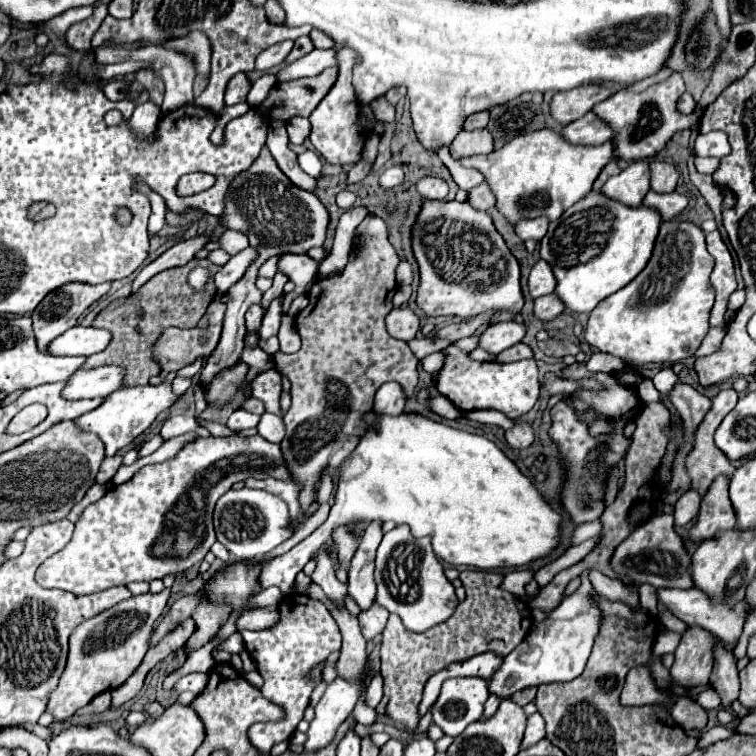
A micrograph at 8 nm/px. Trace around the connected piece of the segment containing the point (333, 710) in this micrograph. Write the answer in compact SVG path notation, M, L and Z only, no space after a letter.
M336 677L332 683L328 683L322 699L314 707L316 717L308 729L308 741L304 743L306 751L322 749L334 739L340 723L352 715L360 693L362 693L362 679L346 681L342 677Z

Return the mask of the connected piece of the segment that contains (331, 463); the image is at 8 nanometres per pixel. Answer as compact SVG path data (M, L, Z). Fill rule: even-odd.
M368 215L354 233L354 243L352 243L346 269L334 277L314 281L308 291L310 305L296 315L296 329L302 337L300 351L294 355L286 355L278 351L274 355L276 367L284 375L288 375L292 383L292 405L284 415L286 437L280 447L286 465L290 467L290 471L294 471L294 481L302 483L300 503L304 507L310 507L310 503L316 497L314 489L320 481L322 469L340 467L340 463L354 451L354 447L366 433L364 415L372 409L374 395L380 389L380 385L386 381L400 383L406 399L416 393L418 359L410 351L408 343L390 337L384 325L384 317L390 313L392 297L398 289L394 279L394 271L398 263L400 259L388 241L386 223L376 215Z

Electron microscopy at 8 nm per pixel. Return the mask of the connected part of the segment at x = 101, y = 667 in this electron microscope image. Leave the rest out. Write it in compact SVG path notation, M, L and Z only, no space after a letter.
M164 589L158 595L154 593L136 595L80 623L70 635L68 663L56 689L50 691L48 695L46 713L50 713L56 721L64 721L72 717L80 707L88 705L98 693L120 687L142 663L150 647L154 623L164 613L168 597L170 589Z

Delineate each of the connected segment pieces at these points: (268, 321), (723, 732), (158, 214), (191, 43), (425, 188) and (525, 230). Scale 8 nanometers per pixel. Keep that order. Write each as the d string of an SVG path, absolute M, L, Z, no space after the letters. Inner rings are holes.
M280 294L272 301L268 311L263 316L262 324L259 330L261 339L266 340L271 336L278 334L281 324L281 314L282 296Z
M716 725L714 729L708 729L708 731L704 731L704 733L701 734L697 746L699 748L707 748L712 745L712 743L716 743L716 741L724 740L726 737L730 737L732 733L736 733L736 731L728 731L726 727Z
M138 183L136 189L144 191L148 197L150 197L150 203L152 203L152 215L150 215L150 225L148 225L148 233L150 237L158 237L160 229L164 227L164 217L166 217L166 207L164 207L164 201L158 193L152 193L144 183Z
M192 31L178 39L168 39L164 41L164 47L174 47L178 51L186 51L186 55L194 55L194 59L198 59L200 75L210 71L210 39L202 31Z
M424 177L424 179L418 181L416 187L418 187L418 193L420 193L422 197L428 197L428 199L438 199L438 201L442 201L442 199L446 199L446 195L448 195L448 185L446 185L446 181L436 179L436 177Z
M538 217L538 219L520 219L514 229L516 229L516 235L526 241L526 239L534 239L534 241L540 241L546 231L548 231L548 223L544 217Z

